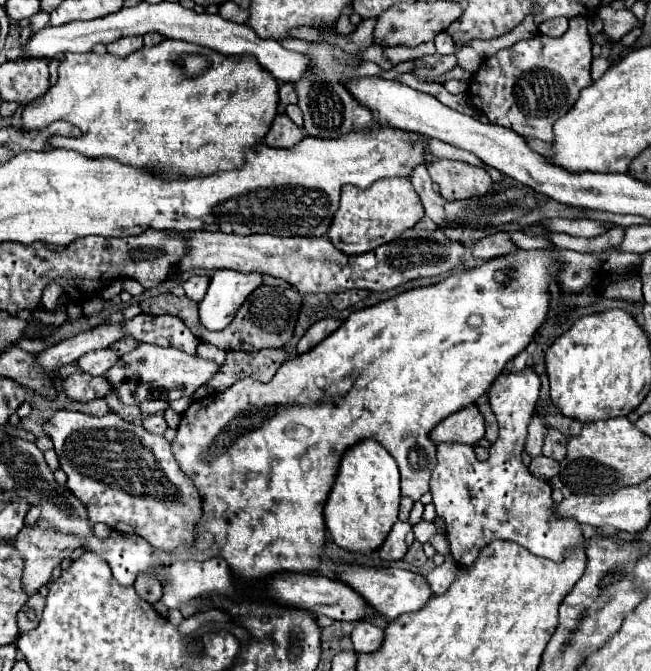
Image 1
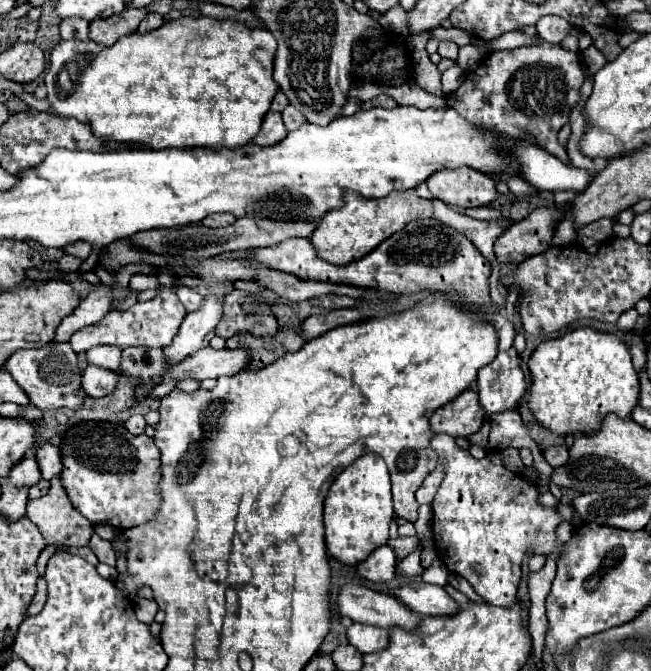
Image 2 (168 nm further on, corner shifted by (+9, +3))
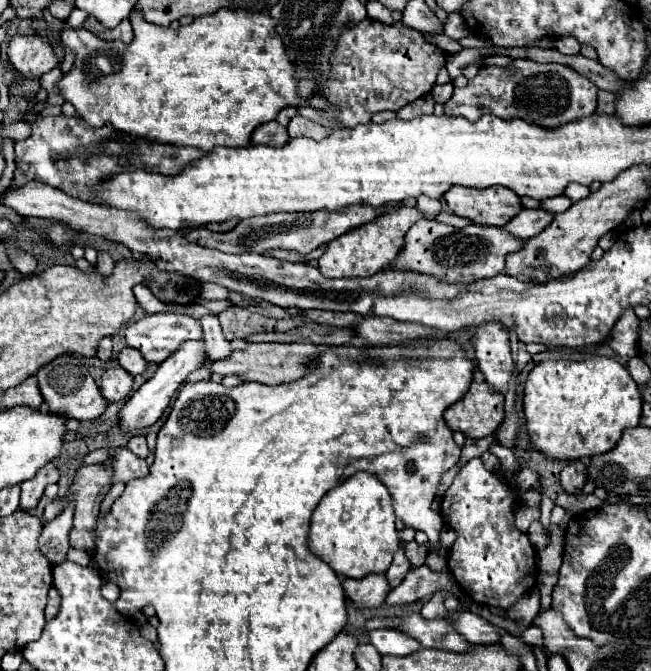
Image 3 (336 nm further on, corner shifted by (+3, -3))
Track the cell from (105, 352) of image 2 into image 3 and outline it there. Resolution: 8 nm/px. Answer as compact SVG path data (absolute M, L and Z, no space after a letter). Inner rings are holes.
M126 348L124 352L120 352L118 364L120 364L124 370L128 370L132 376L142 374L142 372L146 370L146 360L144 360L144 356L140 354L140 350L136 350L136 348Z

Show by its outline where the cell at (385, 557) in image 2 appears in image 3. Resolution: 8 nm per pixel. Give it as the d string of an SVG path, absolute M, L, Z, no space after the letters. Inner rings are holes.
M370 574L362 580L344 580L344 592L354 602L356 608L376 608L388 596L388 580L384 574Z

